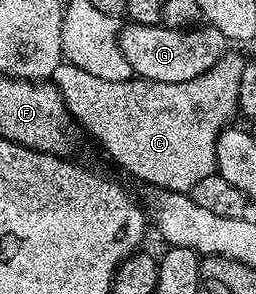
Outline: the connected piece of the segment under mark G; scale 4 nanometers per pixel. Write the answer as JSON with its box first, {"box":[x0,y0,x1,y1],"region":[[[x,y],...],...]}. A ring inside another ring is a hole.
{"box":[118,22,227,84],"region":[[[129,22],[120,27],[118,44],[136,77],[167,84],[179,84],[203,76],[227,52],[223,32],[212,24],[201,24],[182,32],[164,24],[144,26]]]}

